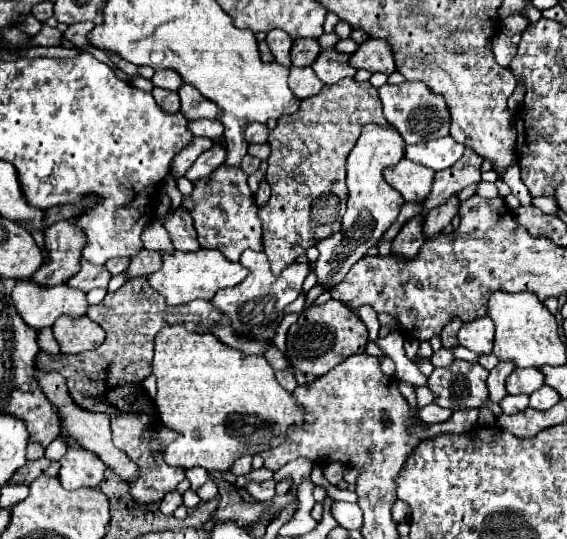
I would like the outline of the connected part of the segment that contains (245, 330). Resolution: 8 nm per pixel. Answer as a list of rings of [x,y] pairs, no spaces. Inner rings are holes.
[[[247,250],[241,254],[239,262],[241,266],[247,268],[249,276],[235,288],[219,290],[219,294],[215,294],[211,304],[221,308],[225,316],[231,318],[233,328],[239,334],[253,340],[271,340],[275,336],[275,328],[283,320],[283,308],[301,294],[301,286],[307,274],[311,272],[311,264],[294,262],[291,266],[287,266],[279,276],[273,276],[269,270],[267,256],[263,252]]]

